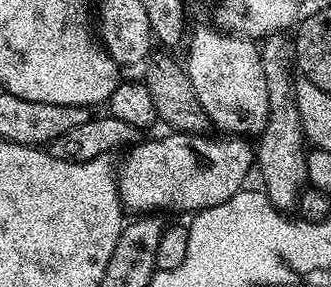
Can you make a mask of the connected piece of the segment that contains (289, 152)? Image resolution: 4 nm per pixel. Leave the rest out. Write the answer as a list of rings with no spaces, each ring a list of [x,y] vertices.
[[[268,37],[262,43],[263,67],[269,88],[269,116],[262,134],[257,138],[257,170],[263,173],[261,189],[280,212],[291,212],[299,205],[299,196],[308,185],[307,150],[303,137],[303,118],[295,102],[291,74],[287,71],[287,58],[292,57],[293,46],[286,37]]]

